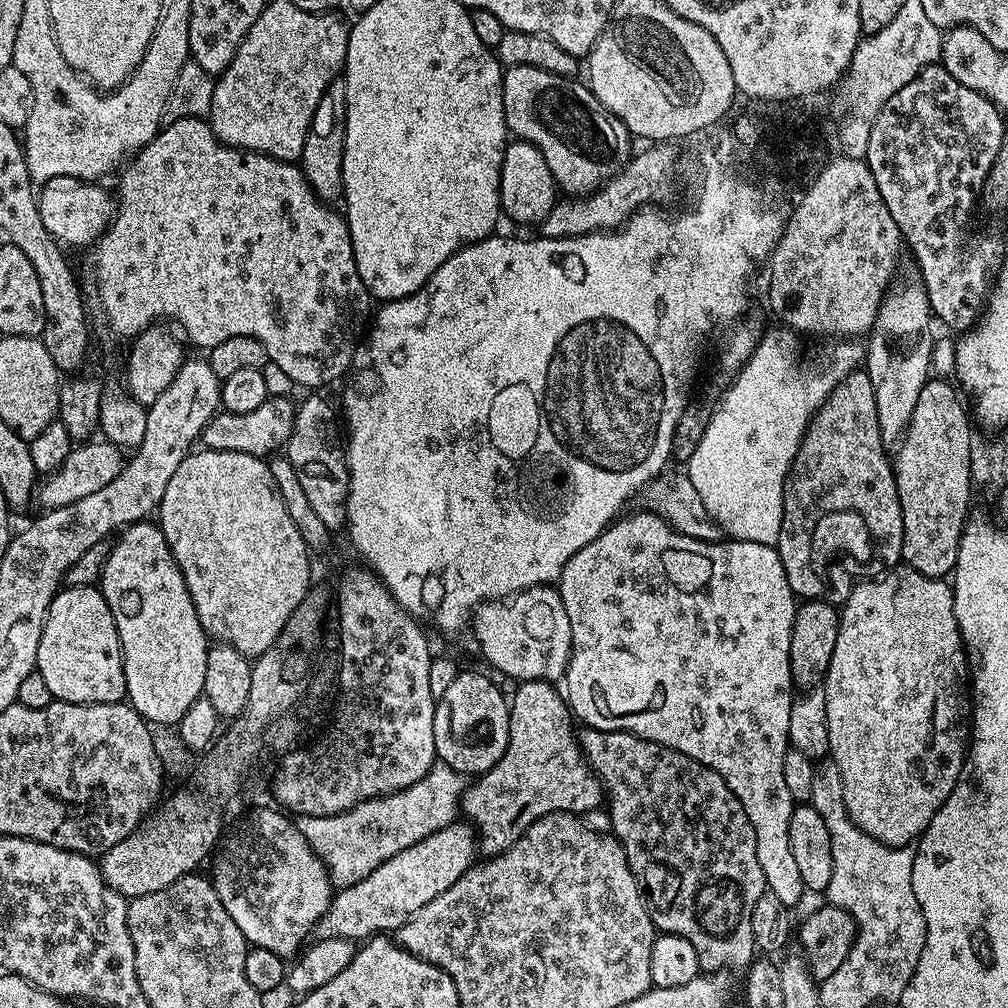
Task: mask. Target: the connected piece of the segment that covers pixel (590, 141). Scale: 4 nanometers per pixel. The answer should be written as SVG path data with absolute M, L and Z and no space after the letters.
M514 66L504 72L502 106L509 133L542 150L557 189L568 196L587 196L624 169L633 155L628 127L598 102L587 83L546 74L534 66Z

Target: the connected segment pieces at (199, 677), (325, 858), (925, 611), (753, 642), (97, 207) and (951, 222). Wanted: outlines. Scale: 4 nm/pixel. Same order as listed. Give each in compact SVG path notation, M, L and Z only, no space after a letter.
M152 522L132 523L125 527L119 533L120 541L111 545L111 552L104 560L104 570L100 576L98 583L101 594L106 598L106 606L110 606L110 610L114 614L114 626L118 626L118 638L120 639L120 649L122 650L122 658L124 659L124 673L126 674L126 700L131 704L133 710L148 721L149 725L156 724L172 724L179 725L180 719L186 710L190 710L190 706L194 706L194 702L201 699L204 695L204 683L206 682L206 654L210 647L210 637L204 631L202 622L198 622L198 610L194 610L194 602L190 598L190 590L186 590L186 578L182 578L182 570L178 566L178 562L174 558L174 554L170 550L170 546L166 542L166 538L162 534L159 523Z
M437 762L424 777L412 786L406 786L401 792L375 796L372 800L364 800L361 804L333 816L301 816L298 827L308 845L314 850L314 854L318 854L318 858L328 868L328 877L332 879L333 885L337 889L349 888L354 886L354 882L362 882L362 878L374 874L374 870L378 870L382 862L390 862L394 854L402 854L406 846L414 846L414 842L422 842L430 834L453 823L461 811L465 787L465 773Z
M907 566L889 568L875 578L857 582L839 609L839 614L838 642L834 642L834 654L830 658L828 673L824 675L822 685L826 698L826 720L829 722L830 759L838 766L838 774L842 774L842 798L853 822L866 834L870 834L870 838L889 844L892 848L902 848L919 841L930 826L934 814L938 814L946 798L950 798L970 747L970 669L968 654L964 651L964 639L960 637L958 618L954 614L952 584L944 578L918 574L918 570Z
M643 511L636 512L633 516L625 515L609 524L605 532L594 538L594 542L582 546L582 550L578 550L578 554L574 554L570 562L566 562L560 575L558 591L566 606L566 618L570 618L572 631L568 671L562 677L562 684L568 687L566 699L569 709L573 717L577 721L584 720L580 722L587 727L597 728L603 732L633 732L635 736L640 736L644 740L661 744L670 750L678 750L710 766L710 770L722 774L730 790L734 790L738 802L742 802L746 818L750 818L750 826L754 826L756 853L762 866L765 889L774 893L784 904L795 906L803 896L806 896L806 889L794 854L790 851L790 814L794 801L782 774L782 758L786 758L790 747L787 731L794 701L794 685L790 670L790 634L796 617L798 597L790 590L790 582L786 582L786 570L782 570L782 558L773 545L734 539L729 539L728 544L724 544L723 539L695 540L677 532L655 512Z
M59 175L43 181L37 195L39 216L47 232L63 245L91 245L111 224L115 216L115 199L99 183L82 180L78 176Z
M932 63L922 69L916 77L910 79L906 86L902 86L897 93L882 106L881 112L874 120L873 130L870 132L869 150L866 163L870 174L874 174L874 183L878 186L878 194L882 194L882 202L886 202L886 210L890 210L894 222L898 222L900 235L903 241L912 250L912 256L916 259L915 271L918 278L924 283L924 289L928 295L928 305L932 308L932 315L937 321L941 320L948 328L953 328L956 334L963 334L969 328L976 327L976 321L980 319L988 298L988 293L994 283L994 277L1000 270L1000 262L1005 259L1006 252L1000 245L996 236L980 236L976 241L968 240L968 227L972 224L972 207L977 207L978 194L983 192L984 183L990 174L990 166L994 166L994 158L998 158L998 150L1006 138L1004 132L1004 120L999 108L996 108L982 94L970 90L970 86L962 86L954 74L950 74L939 63Z

